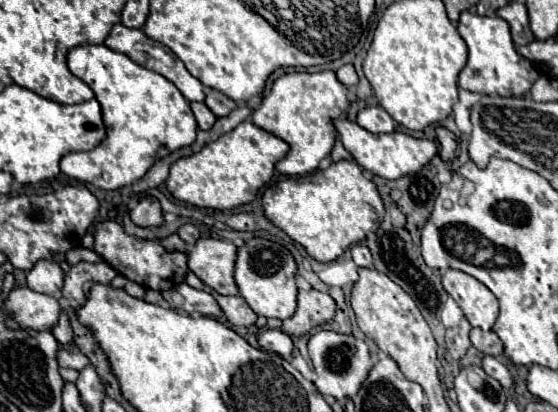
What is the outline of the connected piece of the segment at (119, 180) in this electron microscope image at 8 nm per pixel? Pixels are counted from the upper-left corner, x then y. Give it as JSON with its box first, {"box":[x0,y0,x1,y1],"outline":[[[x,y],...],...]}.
{"box":[60,45,198,189],"outline":[[[82,45],[74,47],[68,53],[68,67],[70,71],[80,77],[84,83],[90,85],[94,91],[98,103],[102,105],[102,117],[106,125],[106,139],[88,153],[68,153],[60,161],[60,169],[78,181],[92,183],[100,189],[120,189],[126,185],[132,185],[138,181],[156,161],[162,157],[174,153],[180,147],[192,145],[196,139],[198,123],[194,121],[194,115],[190,113],[190,103],[182,97],[182,93],[176,89],[172,81],[162,77],[156,71],[150,71],[138,63],[134,63],[124,53],[118,53],[106,45]]]}

